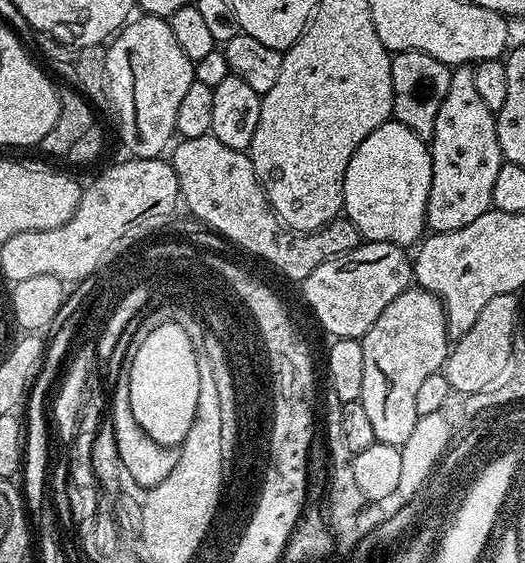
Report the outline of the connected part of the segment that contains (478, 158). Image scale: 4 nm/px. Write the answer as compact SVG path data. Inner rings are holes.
M471 65L452 70L449 93L441 101L437 125L433 125L433 137L429 140L433 181L429 185L427 227L432 232L465 229L469 221L477 221L481 213L492 210L493 180L505 162L497 141L496 112L481 101L473 82L474 72Z

